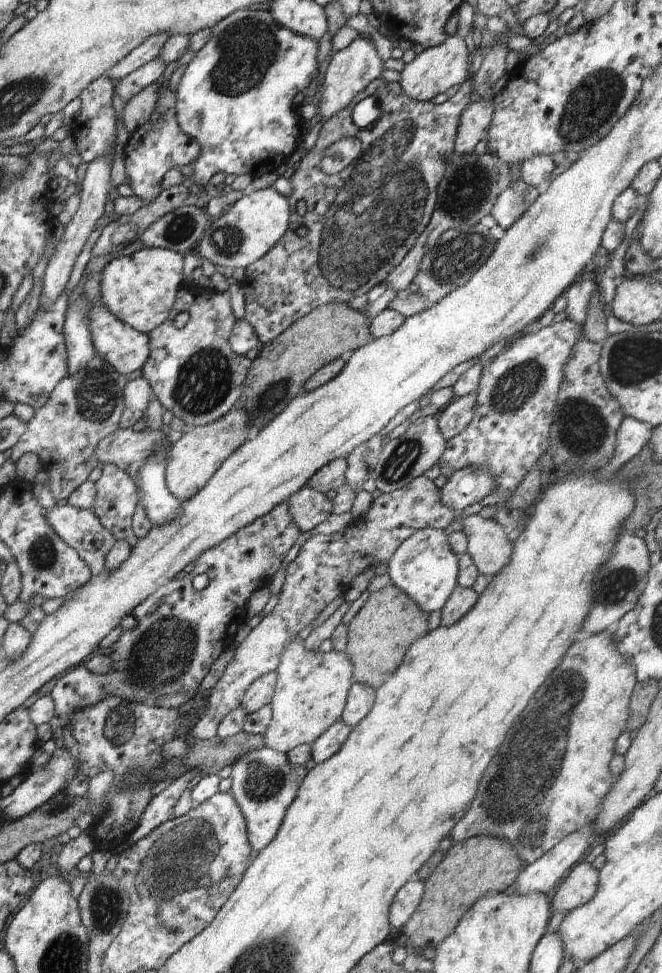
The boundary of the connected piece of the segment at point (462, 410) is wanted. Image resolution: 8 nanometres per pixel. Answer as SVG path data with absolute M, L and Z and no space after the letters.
M473 393L460 399L455 398L440 414L437 419L438 427L446 442L459 436L474 419L476 396L477 394Z

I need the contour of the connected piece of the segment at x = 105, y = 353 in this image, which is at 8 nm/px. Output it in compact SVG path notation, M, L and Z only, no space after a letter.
M87 303L91 306L89 327L96 355L100 355L124 375L139 374L150 357L148 336L117 320L102 303Z

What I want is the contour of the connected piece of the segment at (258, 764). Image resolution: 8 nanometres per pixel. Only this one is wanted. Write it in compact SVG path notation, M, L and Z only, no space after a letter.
M266 745L243 755L232 765L230 794L244 816L252 850L262 851L274 840L306 776L304 766L291 764L286 753L272 750Z

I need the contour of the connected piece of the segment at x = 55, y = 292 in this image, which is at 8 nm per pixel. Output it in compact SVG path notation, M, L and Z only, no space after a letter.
M114 153L108 157L98 158L90 162L88 166L86 177L82 182L82 191L80 192L80 207L76 214L72 216L72 220L66 224L62 239L53 252L54 256L49 258L48 267L42 280L43 288L41 302L39 303L40 307L45 307L58 299L58 296L62 293L62 290L66 287L70 279L78 256L85 248L93 231L97 228L96 223L102 218L105 208L109 205L107 195L108 190L112 188L110 179L111 166L114 159L113 155Z

